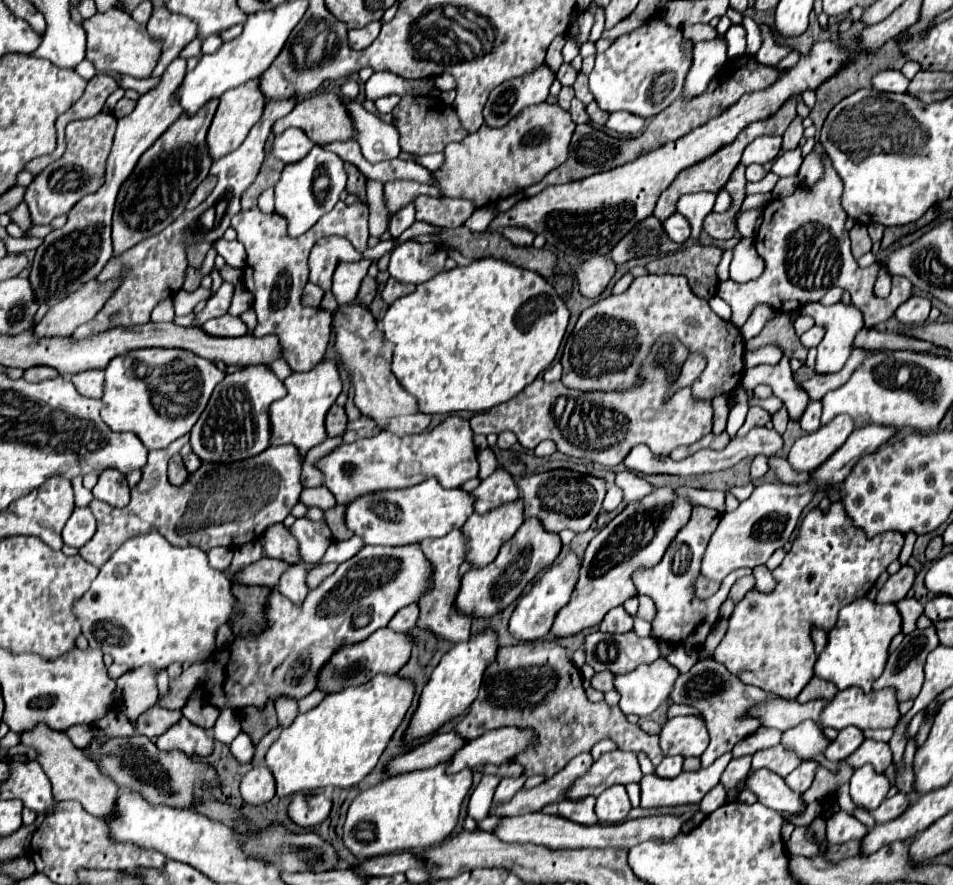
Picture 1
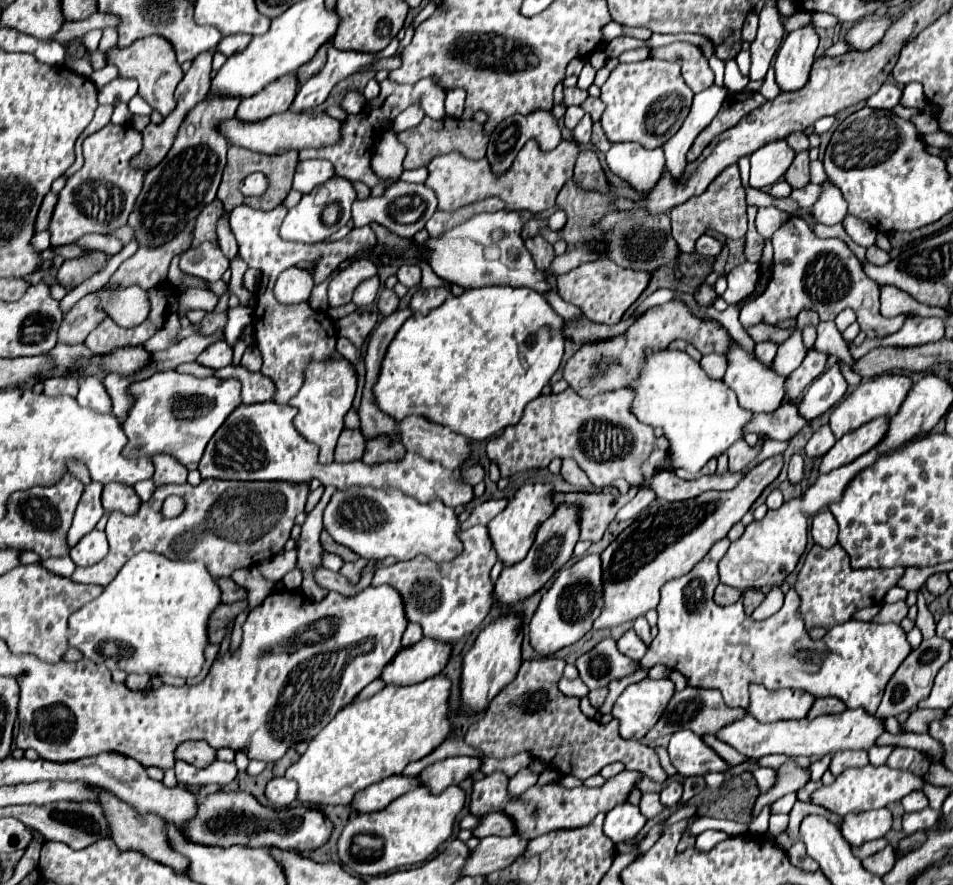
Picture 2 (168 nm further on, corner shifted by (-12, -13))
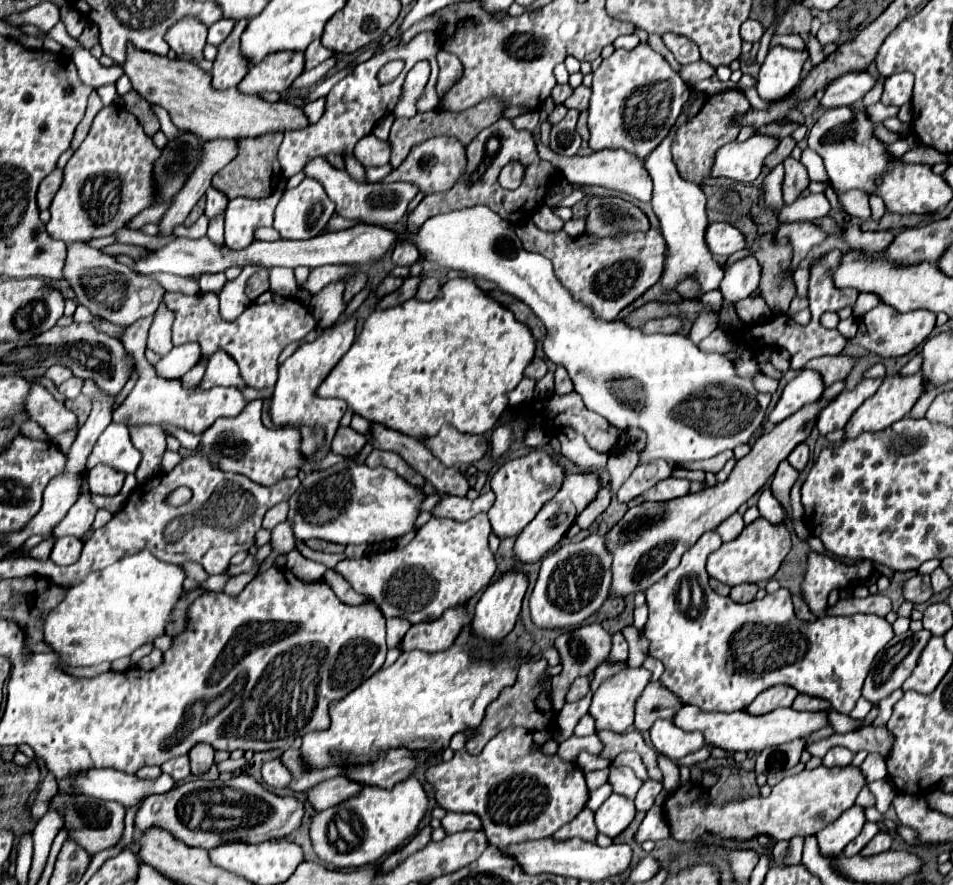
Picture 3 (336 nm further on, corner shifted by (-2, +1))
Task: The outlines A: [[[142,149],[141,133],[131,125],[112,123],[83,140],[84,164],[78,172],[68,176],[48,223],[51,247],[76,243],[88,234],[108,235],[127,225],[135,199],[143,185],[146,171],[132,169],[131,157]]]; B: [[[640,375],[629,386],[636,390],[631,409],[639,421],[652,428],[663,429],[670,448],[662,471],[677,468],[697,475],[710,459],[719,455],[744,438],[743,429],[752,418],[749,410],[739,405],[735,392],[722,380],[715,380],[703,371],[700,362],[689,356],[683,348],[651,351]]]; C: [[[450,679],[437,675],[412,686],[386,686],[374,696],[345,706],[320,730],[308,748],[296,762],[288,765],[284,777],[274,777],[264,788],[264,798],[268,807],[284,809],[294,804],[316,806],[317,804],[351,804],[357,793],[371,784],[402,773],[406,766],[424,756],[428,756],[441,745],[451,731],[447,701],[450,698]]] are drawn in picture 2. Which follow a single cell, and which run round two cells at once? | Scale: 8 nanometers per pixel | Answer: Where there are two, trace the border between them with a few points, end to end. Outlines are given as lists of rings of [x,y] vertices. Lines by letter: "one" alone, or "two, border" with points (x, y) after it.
A: one
B: one
C: two, border (283, 777), (291, 779), (297, 786), (295, 794), (297, 803)

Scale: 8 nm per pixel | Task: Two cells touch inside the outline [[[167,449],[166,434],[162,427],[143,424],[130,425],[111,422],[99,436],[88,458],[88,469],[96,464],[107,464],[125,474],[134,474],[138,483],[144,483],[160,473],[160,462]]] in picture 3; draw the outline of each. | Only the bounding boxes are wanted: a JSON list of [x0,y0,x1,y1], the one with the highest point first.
[[88,422,142,474],[128,424,167,483]]

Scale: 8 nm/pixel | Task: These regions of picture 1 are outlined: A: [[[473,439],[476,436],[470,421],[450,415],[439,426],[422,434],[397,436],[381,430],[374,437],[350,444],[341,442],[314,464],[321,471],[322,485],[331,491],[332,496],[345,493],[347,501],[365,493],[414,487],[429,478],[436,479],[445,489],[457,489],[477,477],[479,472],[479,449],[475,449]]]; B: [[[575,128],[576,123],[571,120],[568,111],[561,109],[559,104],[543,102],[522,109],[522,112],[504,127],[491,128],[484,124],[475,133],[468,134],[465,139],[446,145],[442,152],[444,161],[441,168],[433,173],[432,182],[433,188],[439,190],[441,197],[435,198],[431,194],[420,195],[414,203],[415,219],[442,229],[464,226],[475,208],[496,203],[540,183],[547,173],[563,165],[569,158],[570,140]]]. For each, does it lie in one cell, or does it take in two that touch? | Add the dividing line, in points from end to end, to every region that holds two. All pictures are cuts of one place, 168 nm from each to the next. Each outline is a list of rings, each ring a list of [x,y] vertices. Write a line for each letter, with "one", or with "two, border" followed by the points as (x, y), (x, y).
A: one
B: two, border (441, 197), (467, 198), (476, 207)

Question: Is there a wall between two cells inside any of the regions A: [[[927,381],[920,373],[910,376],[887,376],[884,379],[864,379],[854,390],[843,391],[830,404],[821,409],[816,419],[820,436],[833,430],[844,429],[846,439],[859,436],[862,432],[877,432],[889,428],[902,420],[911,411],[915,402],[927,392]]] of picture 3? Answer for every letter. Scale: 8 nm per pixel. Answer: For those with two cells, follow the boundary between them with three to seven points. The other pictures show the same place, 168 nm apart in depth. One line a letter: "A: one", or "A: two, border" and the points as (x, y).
A: two, border (883, 379), (876, 390), (850, 416), (844, 425), (844, 429)

